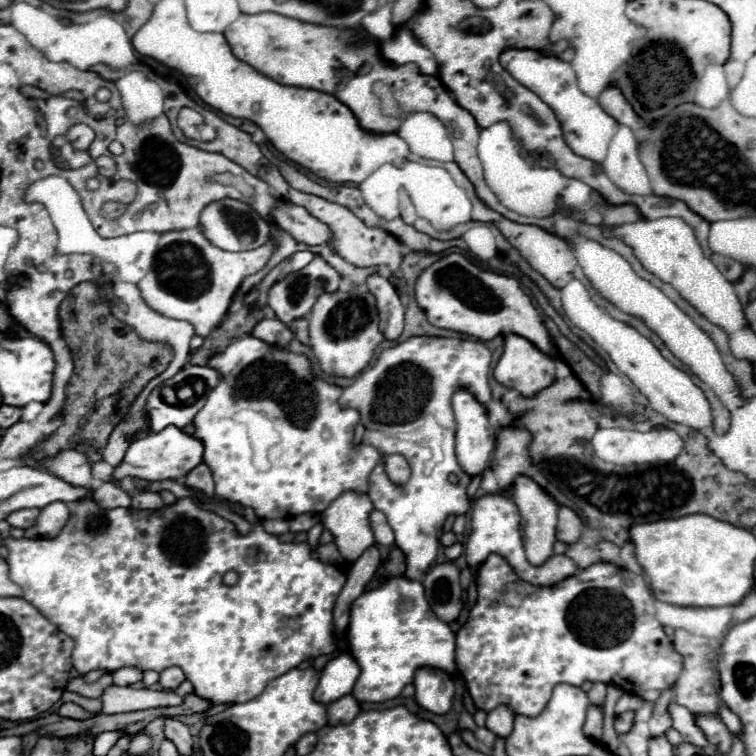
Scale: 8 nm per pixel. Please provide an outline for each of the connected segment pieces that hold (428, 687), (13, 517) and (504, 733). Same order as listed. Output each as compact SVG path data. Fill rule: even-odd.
M418 669L414 677L414 687L416 687L416 703L436 715L444 715L452 707L452 697L454 697L454 683L452 677L434 671L434 669Z
M20 509L16 513L10 513L8 515L8 523L12 527L18 527L18 529L28 529L32 525L36 525L36 519L38 519L38 509Z
M496 707L494 711L488 713L488 719L486 719L486 727L496 735L496 737L502 737L506 739L510 733L512 733L512 717L514 713L508 709L508 707Z

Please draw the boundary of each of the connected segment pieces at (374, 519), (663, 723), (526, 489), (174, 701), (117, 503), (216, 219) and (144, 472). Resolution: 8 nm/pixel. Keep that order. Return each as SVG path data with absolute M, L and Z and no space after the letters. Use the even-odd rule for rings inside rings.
M372 511L370 513L370 525L372 525L372 531L374 531L374 539L378 545L392 545L394 543L394 533L384 517L384 513L380 511Z
M672 689L664 691L664 697L660 697L660 701L654 703L654 713L648 721L648 727L650 727L650 737L660 737L660 735L666 735L666 731L672 727L672 721L668 717L668 703L672 699Z
M518 477L514 483L514 503L520 511L522 523L522 539L524 539L524 549L526 549L526 557L534 567L544 565L554 553L552 553L552 545L556 543L556 515L558 515L558 505L554 503L554 499L542 489L538 487L532 479L528 477Z
M110 685L102 693L102 711L100 715L114 715L124 711L138 711L138 709L150 709L150 707L168 707L168 705L180 705L182 697L174 691L156 691L156 689L134 689L134 687L118 687Z
M100 483L92 491L92 499L100 505L100 509L114 509L114 507L130 509L130 505L132 505L130 495L124 489L116 487L114 483Z
M224 199L224 201L216 201L210 203L200 217L204 235L208 237L208 241L212 241L212 245L226 249L226 251L244 251L244 249L256 249L262 243L268 241L268 235L276 229L276 225L268 225L260 219L258 213L252 211L250 205L242 203L242 201L234 201L234 199Z
M166 427L158 433L148 433L144 437L134 439L122 463L114 469L114 479L122 481L124 477L136 477L144 481L164 481L164 479L178 481L202 463L202 451L204 447L198 439L194 439L192 435L186 435L176 427Z

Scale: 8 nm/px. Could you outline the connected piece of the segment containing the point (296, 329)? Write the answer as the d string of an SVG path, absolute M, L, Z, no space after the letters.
M306 319L304 321L294 321L290 325L290 331L294 333L294 337L302 343L302 345L308 345L308 323Z

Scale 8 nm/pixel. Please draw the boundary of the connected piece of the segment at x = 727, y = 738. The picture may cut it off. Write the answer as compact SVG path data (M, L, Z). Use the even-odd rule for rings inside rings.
M700 715L696 717L696 725L702 729L706 739L714 745L718 745L718 751L722 755L728 755L730 745L732 745L732 733L726 729L726 725L720 721L720 717L712 715Z

